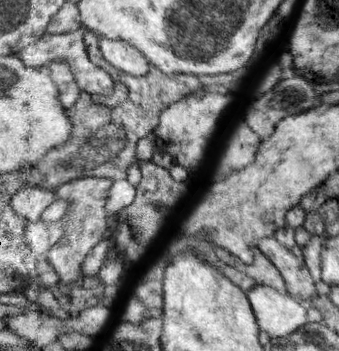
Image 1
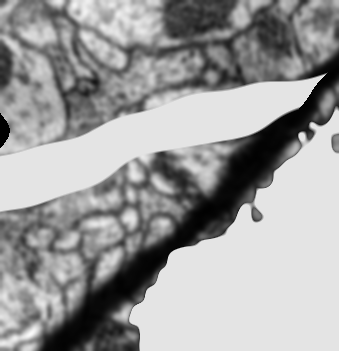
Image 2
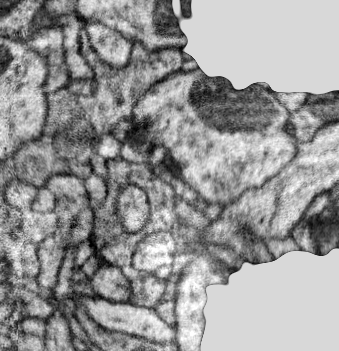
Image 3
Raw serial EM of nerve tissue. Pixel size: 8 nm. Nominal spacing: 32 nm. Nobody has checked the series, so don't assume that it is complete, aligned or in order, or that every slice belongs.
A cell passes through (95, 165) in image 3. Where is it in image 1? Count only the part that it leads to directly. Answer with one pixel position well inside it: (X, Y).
(135, 175)

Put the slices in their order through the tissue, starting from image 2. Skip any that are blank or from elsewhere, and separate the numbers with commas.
2, 3, 1

